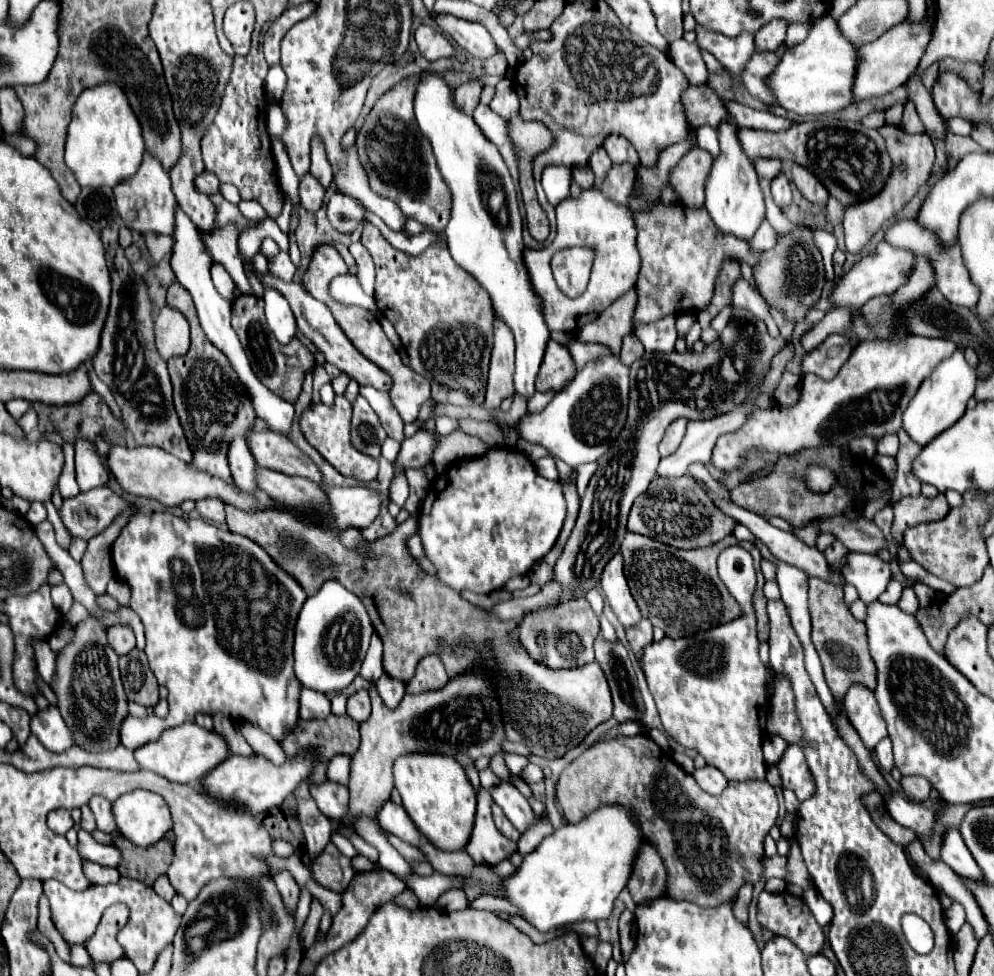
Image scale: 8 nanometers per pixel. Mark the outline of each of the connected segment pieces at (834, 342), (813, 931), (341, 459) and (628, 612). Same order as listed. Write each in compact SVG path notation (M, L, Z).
M832 334L816 350L806 354L806 358L802 360L802 368L804 372L812 372L820 378L830 380L832 376L836 376L840 366L848 360L850 352L852 352L850 342L844 336Z
M762 892L758 898L758 922L762 924L762 928L768 928L770 932L774 932L776 936L784 936L788 940L792 940L806 956L818 954L822 950L824 944L824 930L822 926L814 920L812 912L808 910L808 906L802 902L802 898L790 896L790 894L768 894Z
M336 396L334 402L328 406L324 402L312 402L304 414L300 416L300 430L306 442L316 448L322 458L334 466L342 476L350 476L362 482L372 482L378 476L378 460L358 452L350 442L350 418L352 418L352 404L344 396Z
M616 554L610 560L610 564L604 568L600 582L602 582L604 594L610 602L610 608L616 614L616 618L620 620L620 624L624 628L636 626L642 620L642 616L640 616L640 610L628 590L628 584L626 584L624 572L622 572L622 556L620 554Z

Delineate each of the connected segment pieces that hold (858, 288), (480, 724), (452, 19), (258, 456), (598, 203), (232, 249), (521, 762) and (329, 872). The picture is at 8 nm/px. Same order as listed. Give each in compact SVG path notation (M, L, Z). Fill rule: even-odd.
M882 242L878 246L878 254L868 254L860 262L854 264L854 268L834 286L832 302L836 306L864 306L870 298L880 294L892 294L896 288L906 284L910 272L914 268L914 254L910 250L892 248L888 242Z
M472 672L450 680L442 690L406 694L398 708L390 710L380 700L374 684L370 688L372 714L360 724L360 748L350 762L350 804L348 814L334 824L342 824L354 830L354 820L366 816L378 822L378 812L390 798L392 784L392 764L396 758L406 754L444 754L456 756L466 754L472 760L480 756L502 754L500 744L504 742L504 728L500 718L500 704L494 696L492 682L486 680L484 672Z
M438 16L436 24L446 34L450 34L456 40L456 44L462 46L470 56L486 60L486 58L494 56L496 50L498 50L490 32L478 22L462 20L462 18L456 18L456 16Z
M248 432L248 446L258 466L270 468L288 476L302 476L316 484L322 484L320 470L312 460L298 450L286 436L276 436L276 432Z
M598 188L584 190L580 200L564 200L558 206L558 224L560 236L556 236L546 250L526 250L524 262L528 266L528 274L532 276L536 294L544 300L544 318L548 320L548 328L570 334L580 332L584 324L594 322L618 296L626 294L636 284L640 272L640 256L636 250L636 226L632 212L626 206L614 204L612 200L604 198ZM572 246L594 250L592 276L586 292L578 298L568 298L566 294L562 294L550 270L550 258L554 256L554 252Z
M226 226L226 228L218 228L212 234L204 234L202 238L208 246L208 250L212 252L214 260L224 264L224 268L230 272L234 284L238 286L240 294L252 294L252 286L248 282L248 276L244 272L244 264L238 256L238 234L234 226Z
M504 756L506 758L506 766L514 776L520 776L522 770L528 766L528 758L524 756Z
M328 844L326 850L322 852L322 856L318 856L314 860L314 864L310 866L312 870L312 878L322 884L328 890L334 890L338 894L344 894L350 880L358 874L358 870L354 870L350 866L350 860L344 858L338 848L334 844Z

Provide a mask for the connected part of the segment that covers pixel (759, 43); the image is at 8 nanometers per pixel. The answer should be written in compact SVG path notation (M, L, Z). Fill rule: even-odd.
M772 20L764 28L760 28L760 32L756 32L754 36L756 48L760 48L760 52L776 52L784 42L786 28L788 26L782 20Z

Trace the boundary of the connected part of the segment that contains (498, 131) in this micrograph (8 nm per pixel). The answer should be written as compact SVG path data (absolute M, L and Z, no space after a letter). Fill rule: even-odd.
M478 104L478 108L474 110L474 120L480 126L480 132L484 132L484 136L488 136L488 140L492 140L492 144L496 144L496 148L500 150L500 154L502 154L502 158L504 158L504 162L506 162L506 166L508 166L516 186L517 197L521 197L518 166L516 166L516 152L514 152L512 140L506 134L506 122L498 114L494 114L488 106L484 106L484 104Z

